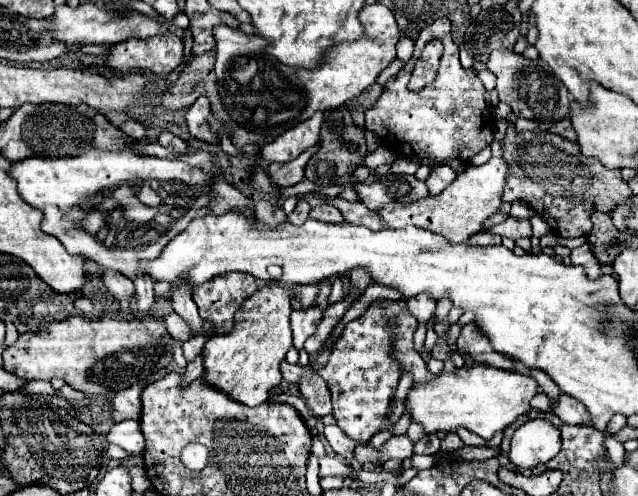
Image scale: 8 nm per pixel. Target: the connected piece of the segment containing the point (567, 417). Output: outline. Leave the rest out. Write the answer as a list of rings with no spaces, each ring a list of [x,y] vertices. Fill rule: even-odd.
[[[561,393],[559,399],[557,399],[557,403],[553,403],[553,411],[555,411],[555,415],[557,415],[563,423],[567,423],[567,425],[593,427],[591,415],[589,415],[587,407],[585,407],[581,401],[577,401],[575,397],[571,397],[571,395]]]

